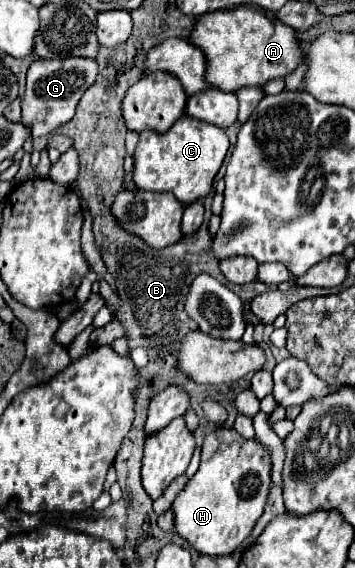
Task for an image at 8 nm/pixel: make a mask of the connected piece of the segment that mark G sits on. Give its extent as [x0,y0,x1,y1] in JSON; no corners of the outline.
[21,58,97,138]

